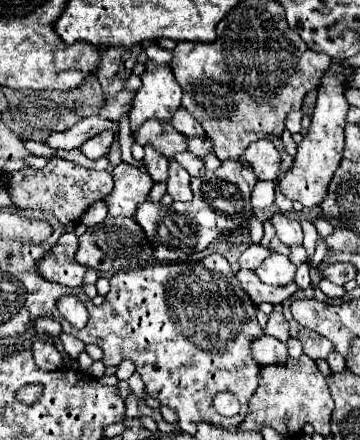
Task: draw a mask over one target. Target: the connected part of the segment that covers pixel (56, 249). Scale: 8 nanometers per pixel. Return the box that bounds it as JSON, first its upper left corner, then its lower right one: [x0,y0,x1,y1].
[36,231,88,287]

